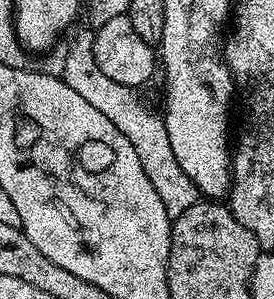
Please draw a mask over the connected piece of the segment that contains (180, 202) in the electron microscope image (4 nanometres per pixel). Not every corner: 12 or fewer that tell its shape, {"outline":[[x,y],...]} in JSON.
{"outline":[[76,28],[59,70],[139,153],[170,220],[198,202],[167,125]]}

